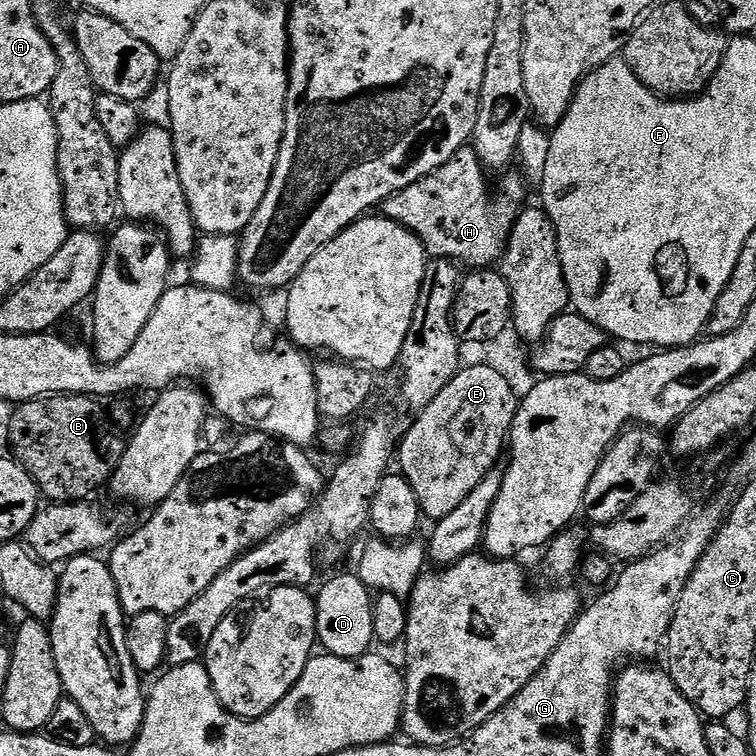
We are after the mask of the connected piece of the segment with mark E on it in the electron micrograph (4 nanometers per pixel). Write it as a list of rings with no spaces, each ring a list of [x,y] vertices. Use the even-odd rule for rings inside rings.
[[[486,365],[473,368],[461,367],[455,378],[444,387],[442,394],[426,406],[409,423],[408,432],[398,449],[398,468],[410,482],[414,494],[418,494],[420,511],[432,522],[437,522],[453,513],[474,490],[491,468],[497,467],[500,451],[505,451],[512,423],[516,417],[518,401],[510,385],[499,372]]]

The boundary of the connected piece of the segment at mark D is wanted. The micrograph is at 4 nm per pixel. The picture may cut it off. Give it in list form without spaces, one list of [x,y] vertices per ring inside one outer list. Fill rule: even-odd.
[[[356,574],[336,576],[333,580],[326,581],[321,586],[320,593],[315,593],[314,599],[316,601],[316,639],[319,647],[327,655],[338,658],[355,658],[355,656],[365,655],[371,649],[368,647],[376,640],[374,618],[372,617],[374,596]]]

